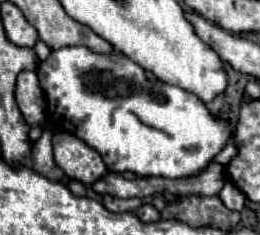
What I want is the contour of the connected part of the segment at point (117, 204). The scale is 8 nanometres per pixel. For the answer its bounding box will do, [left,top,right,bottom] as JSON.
[102,195,142,213]

